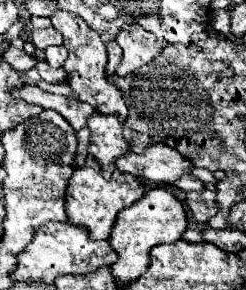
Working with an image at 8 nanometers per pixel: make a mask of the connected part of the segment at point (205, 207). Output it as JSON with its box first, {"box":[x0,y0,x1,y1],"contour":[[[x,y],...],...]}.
{"box":[185,190,217,224],"contour":[[[201,190],[201,192],[185,192],[185,204],[191,210],[193,218],[199,224],[207,224],[211,216],[217,214],[217,202],[215,192]]]}

